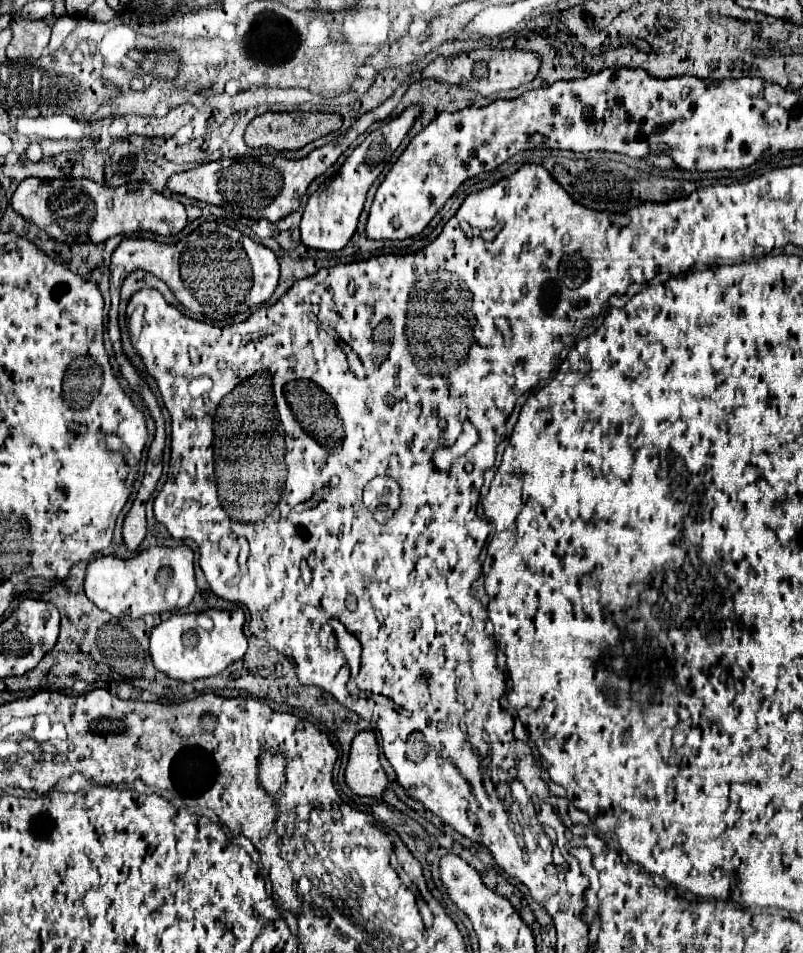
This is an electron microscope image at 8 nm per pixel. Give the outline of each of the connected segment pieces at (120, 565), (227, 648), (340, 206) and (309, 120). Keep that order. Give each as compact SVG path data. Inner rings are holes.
M149 546L127 560L115 556L99 556L91 560L85 570L87 598L117 618L143 618L147 614L163 614L187 608L195 596L195 590L193 550L187 546Z
M241 608L211 610L211 620L213 620L211 630L197 626L195 614L175 614L163 620L159 626L155 626L151 632L151 658L155 668L171 678L191 682L215 676L229 664L243 658L247 652L247 638L243 634L245 612Z
M411 104L397 118L383 122L351 152L351 156L341 166L339 174L333 180L319 186L319 190L309 198L301 218L301 240L305 246L333 252L333 250L341 250L351 240L351 236L357 230L359 216L363 212L367 190L383 172L387 160L399 148L399 144L403 142L403 138L407 136L407 132L411 130L411 126L419 116L421 116L421 106Z
M267 112L251 120L251 124L245 130L245 142L253 148L269 146L275 150L299 150L305 144L323 138L335 130L341 128L341 116L331 112ZM297 116L301 116L301 124L297 124Z

